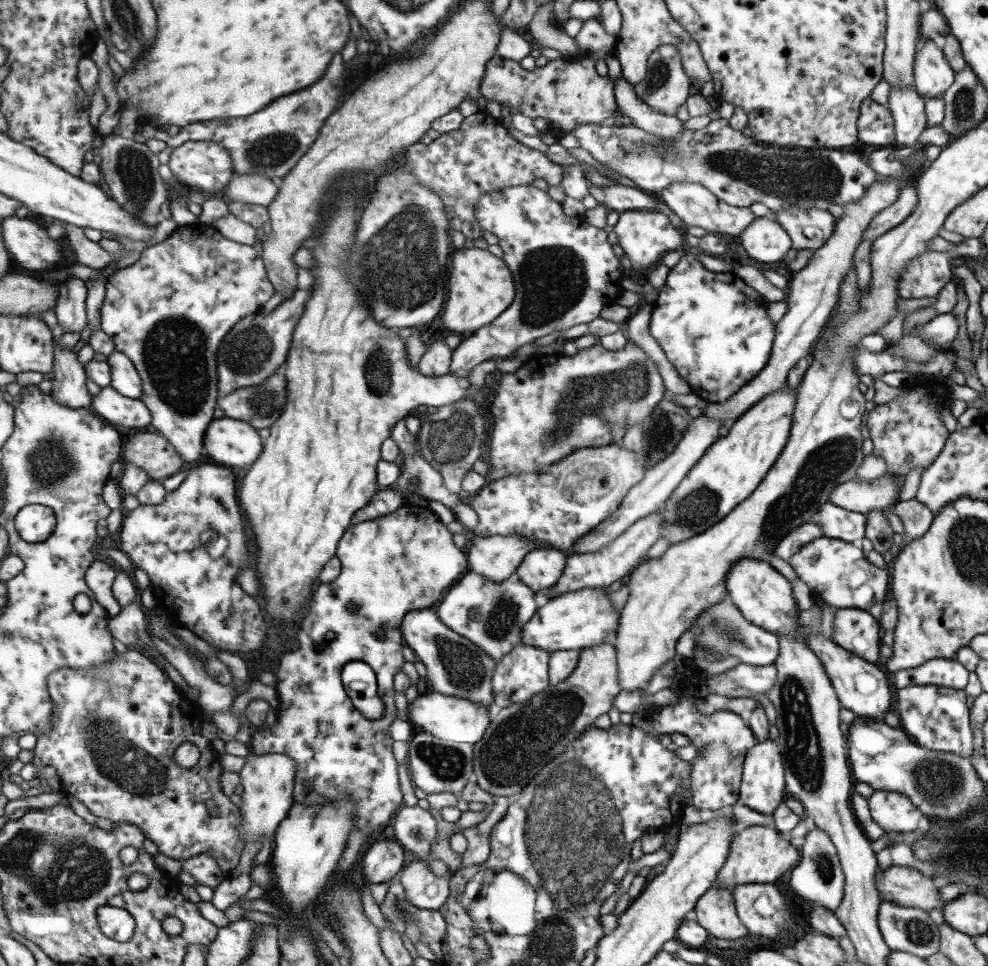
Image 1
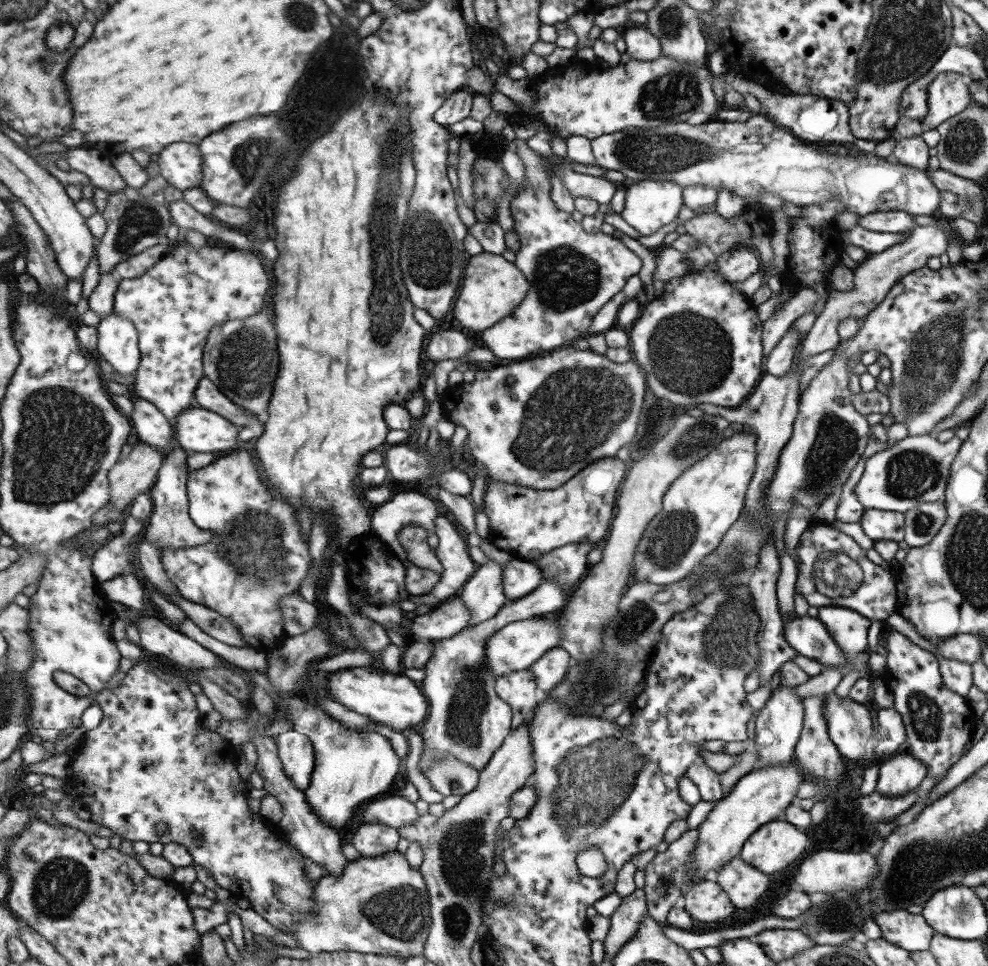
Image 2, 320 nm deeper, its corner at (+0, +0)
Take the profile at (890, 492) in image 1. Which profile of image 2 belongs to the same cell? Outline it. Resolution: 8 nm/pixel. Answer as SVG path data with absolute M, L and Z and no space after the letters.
M907 435L903 440L899 440L899 442L893 443L886 449L865 459L861 477L854 486L854 493L857 495L864 509L875 509L877 511L895 511L903 513L921 502L941 502L949 478L951 463L958 453L961 443L962 442L960 442L955 435L945 442L935 440L934 436Z

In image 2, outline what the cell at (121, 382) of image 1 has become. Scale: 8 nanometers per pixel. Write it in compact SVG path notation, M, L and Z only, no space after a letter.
M111 314L98 327L98 357L123 376L137 372L142 362L140 332L129 318Z

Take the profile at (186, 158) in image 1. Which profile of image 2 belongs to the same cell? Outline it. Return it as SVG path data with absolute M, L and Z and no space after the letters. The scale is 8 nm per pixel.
M173 143L158 156L160 174L182 192L204 182L204 153L198 144Z

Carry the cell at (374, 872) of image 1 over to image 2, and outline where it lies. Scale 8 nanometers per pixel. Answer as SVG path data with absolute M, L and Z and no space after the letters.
M364 823L355 832L352 844L363 857L373 858L397 851L401 838L397 828L381 823Z

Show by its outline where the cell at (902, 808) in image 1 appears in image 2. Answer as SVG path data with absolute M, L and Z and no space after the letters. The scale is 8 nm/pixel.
M901 750L893 758L881 761L875 792L885 798L901 798L916 790L926 774L926 767L913 755Z

